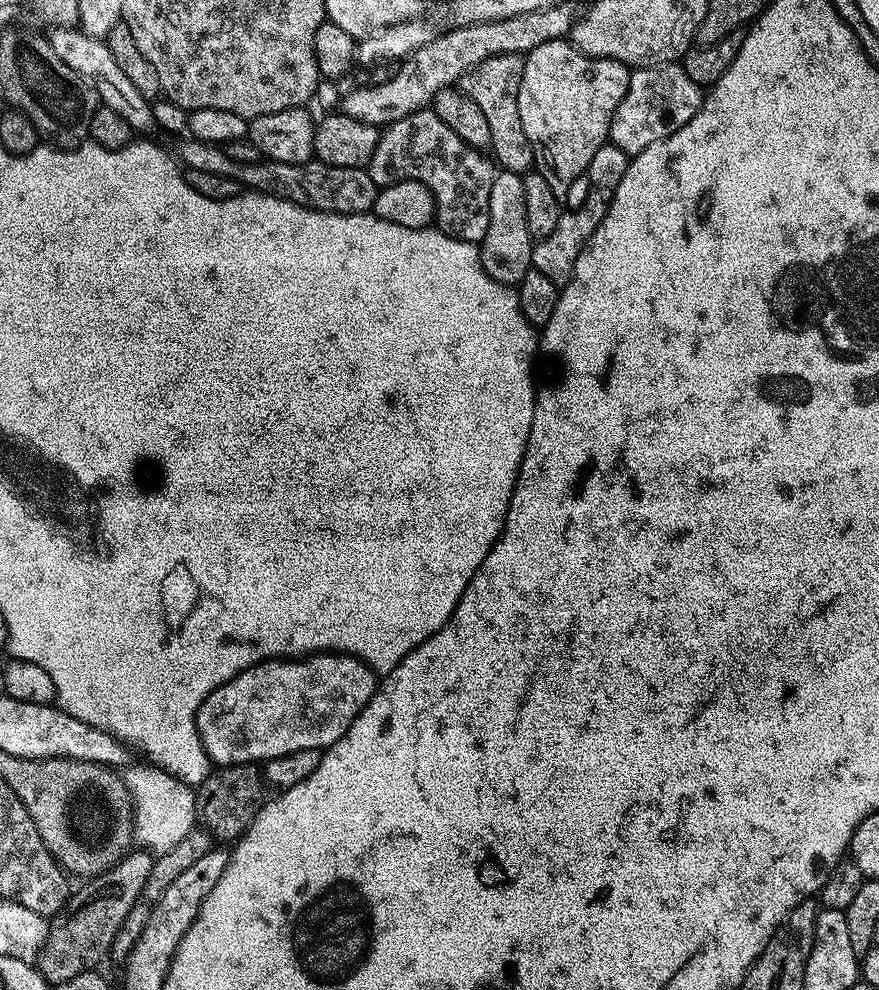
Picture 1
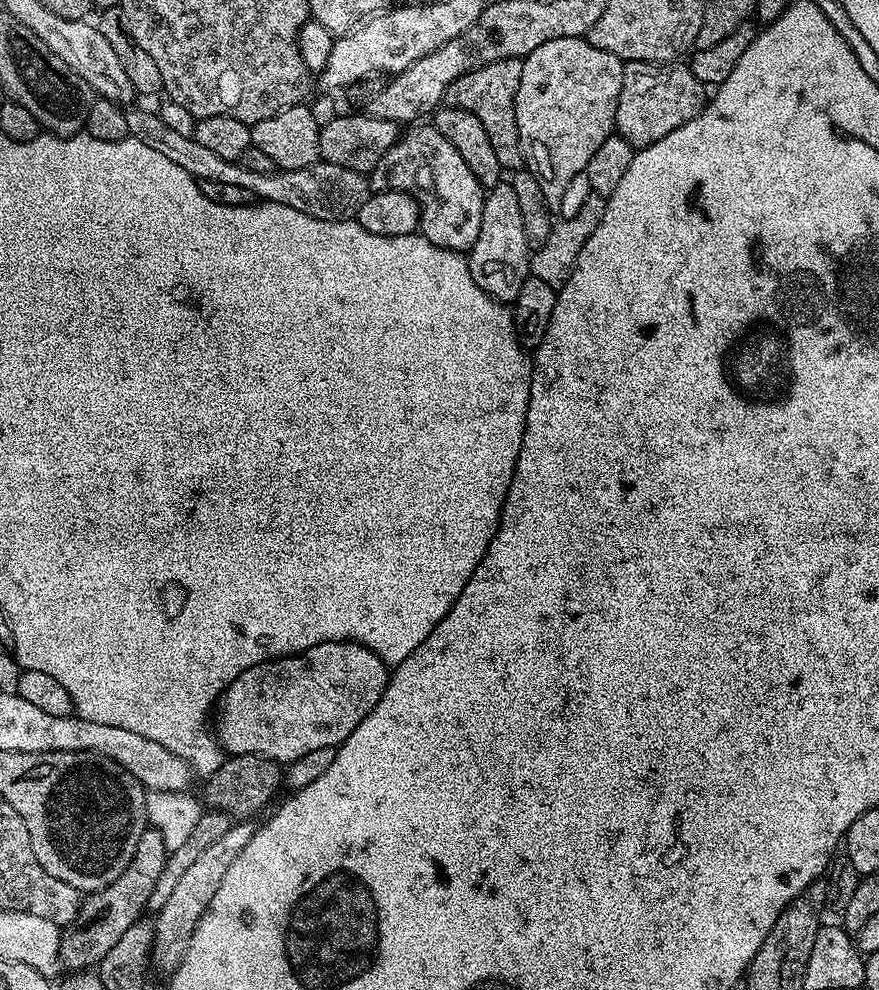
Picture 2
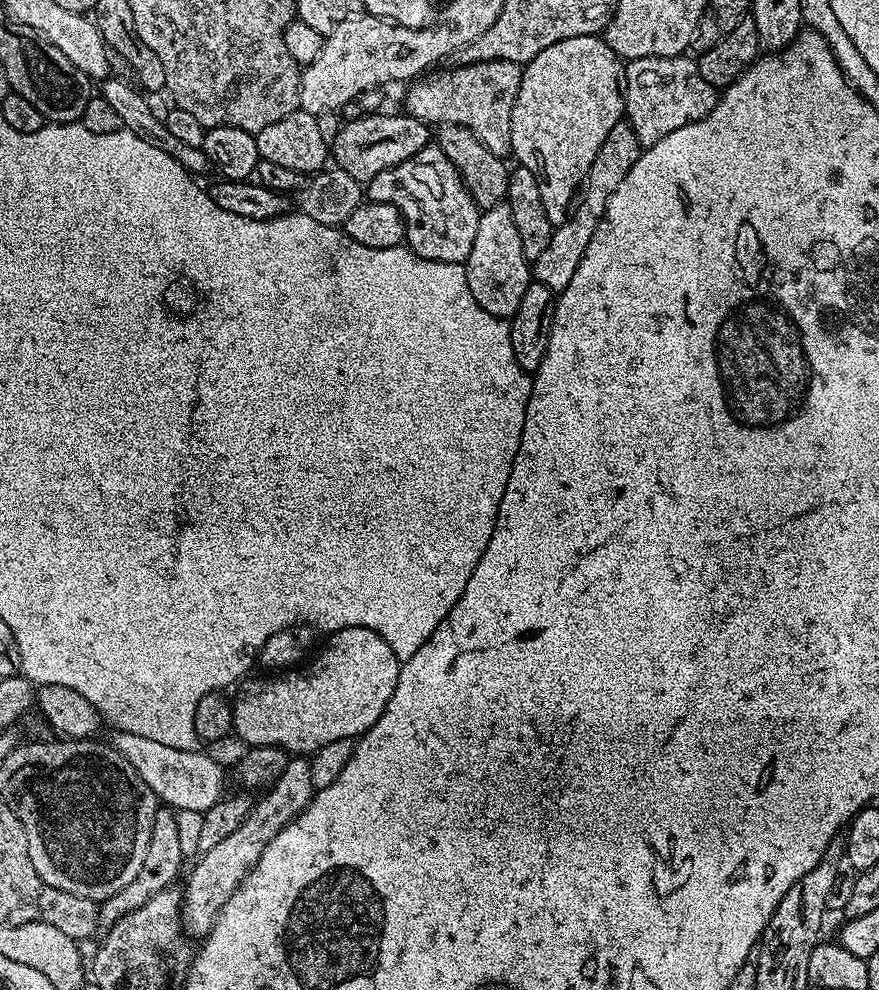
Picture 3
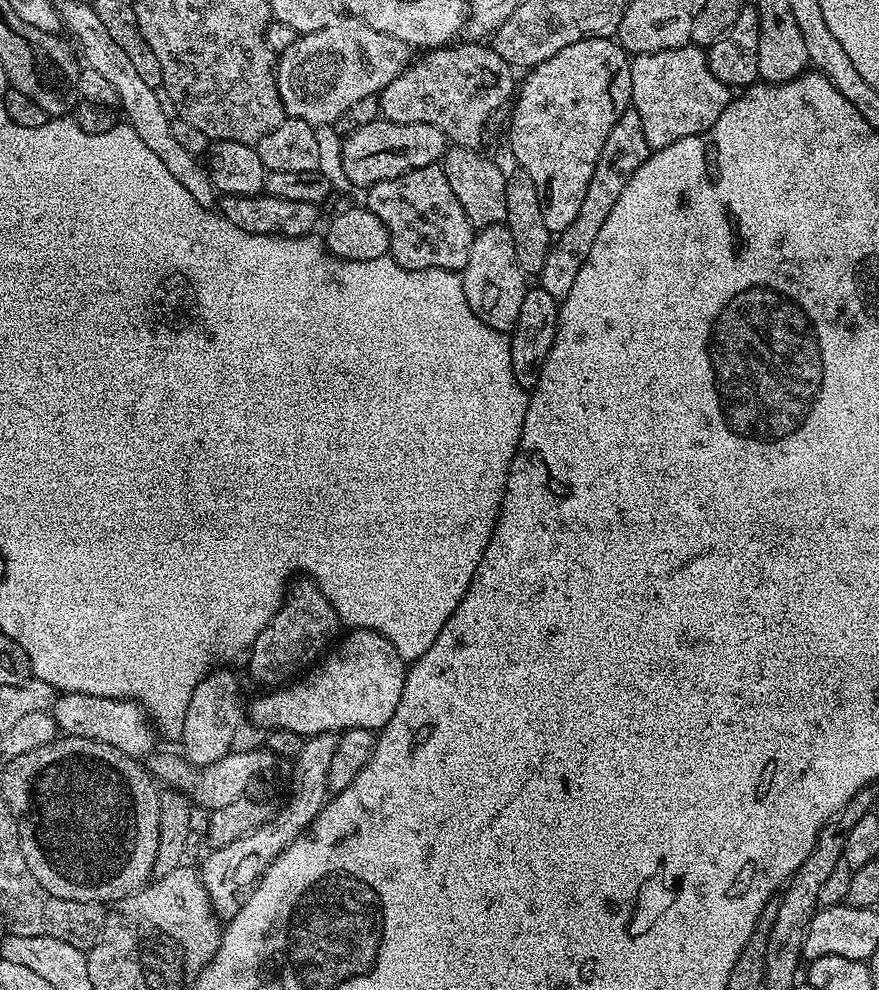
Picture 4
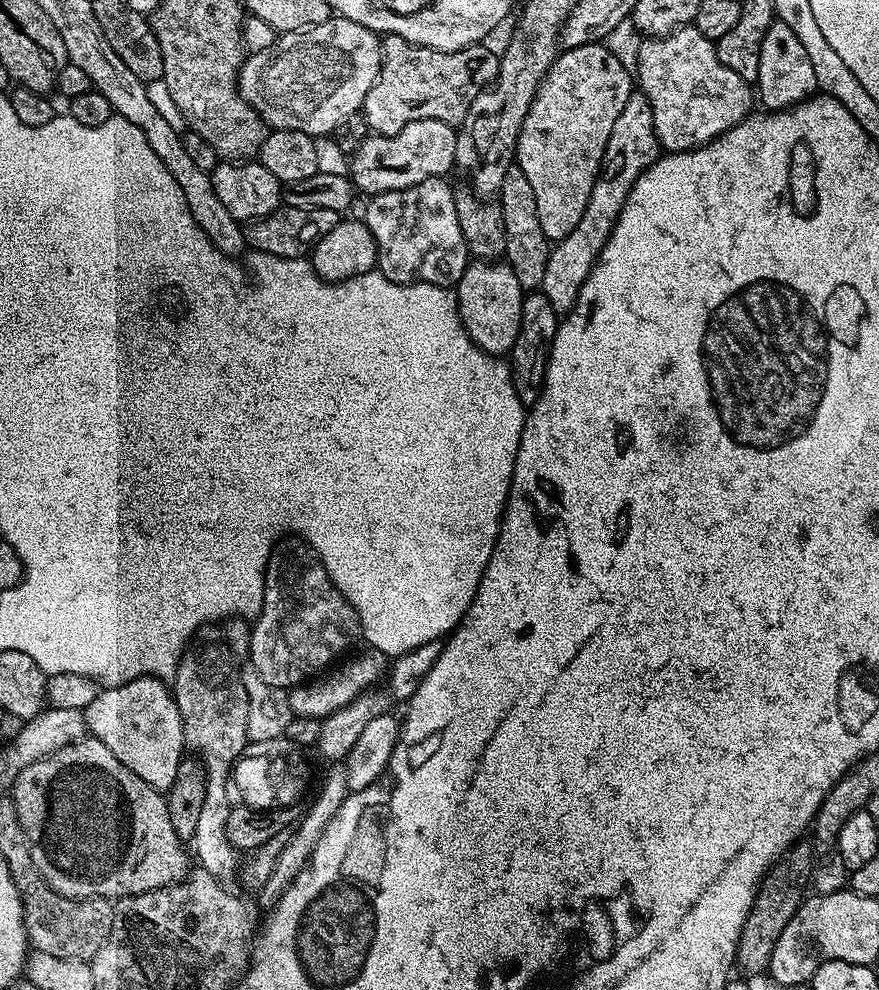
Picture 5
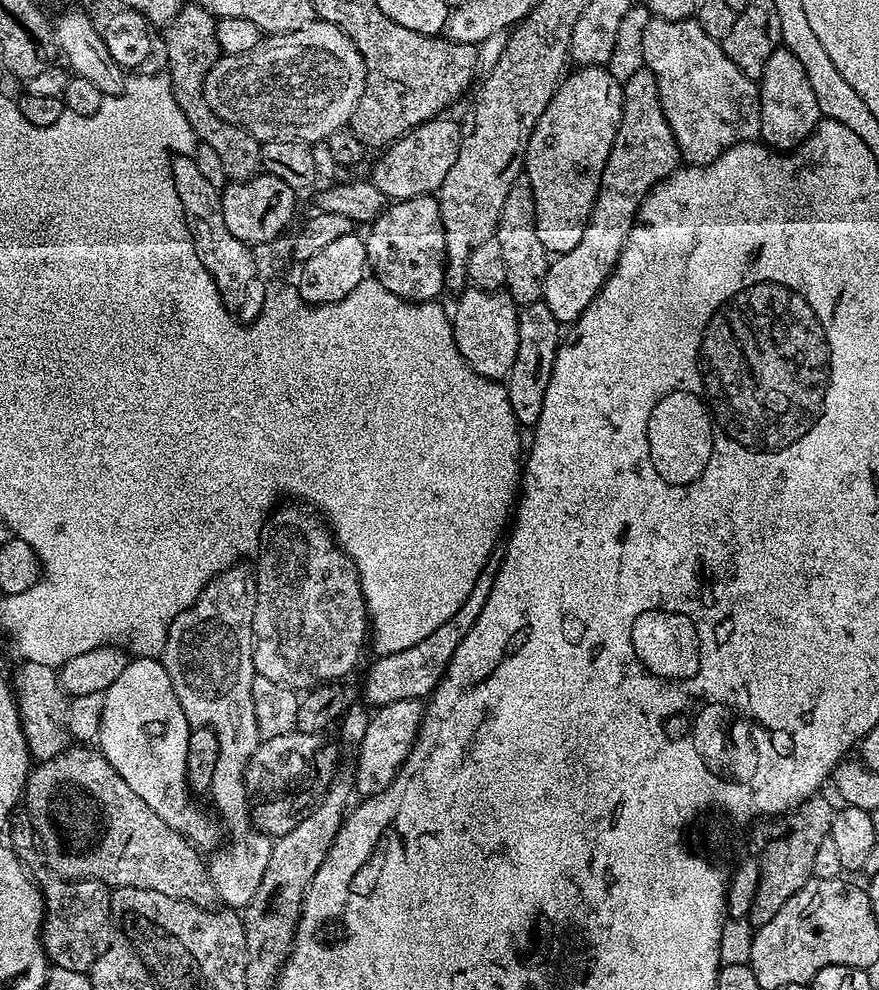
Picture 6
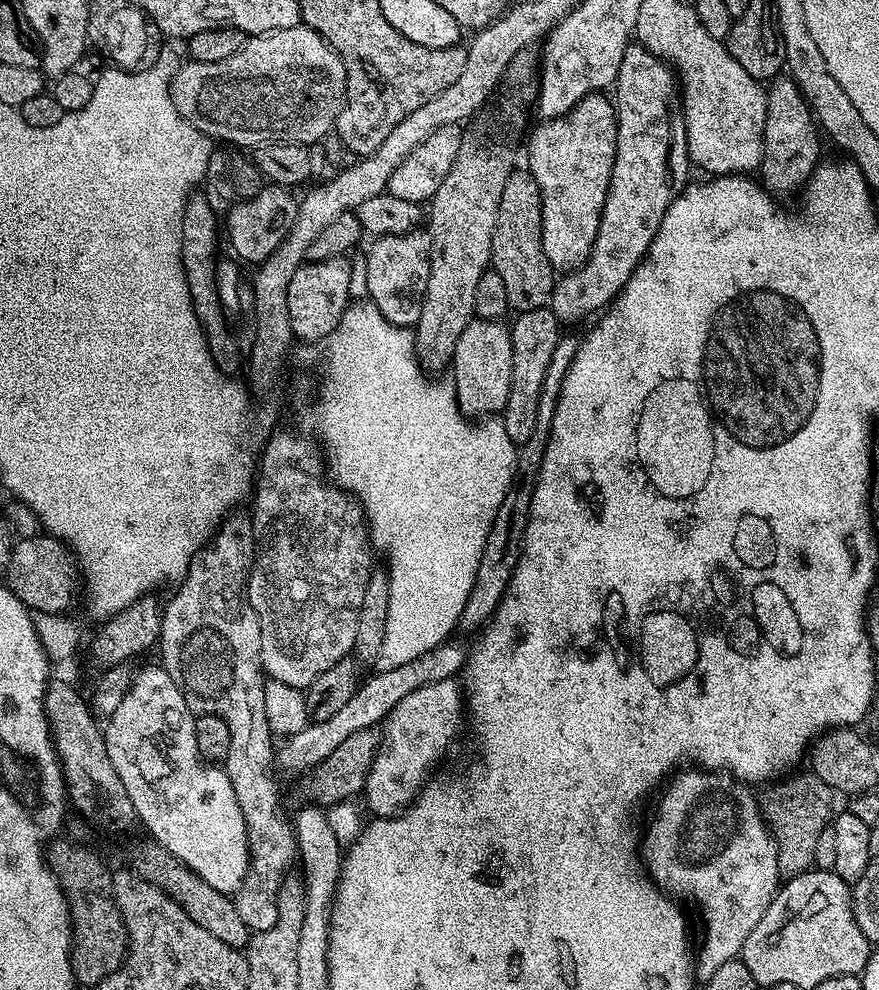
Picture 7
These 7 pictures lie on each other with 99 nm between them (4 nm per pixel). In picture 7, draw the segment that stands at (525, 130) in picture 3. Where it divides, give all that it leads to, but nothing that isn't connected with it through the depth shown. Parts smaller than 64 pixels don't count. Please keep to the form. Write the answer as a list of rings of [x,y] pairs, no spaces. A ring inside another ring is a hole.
[[[593,94],[582,98],[582,102],[566,114],[540,122],[528,140],[526,168],[532,173],[534,182],[538,182],[542,198],[542,250],[546,250],[552,269],[560,274],[573,272],[588,261],[598,234],[598,222],[602,218],[602,206],[606,202],[616,153],[616,105],[606,97]]]

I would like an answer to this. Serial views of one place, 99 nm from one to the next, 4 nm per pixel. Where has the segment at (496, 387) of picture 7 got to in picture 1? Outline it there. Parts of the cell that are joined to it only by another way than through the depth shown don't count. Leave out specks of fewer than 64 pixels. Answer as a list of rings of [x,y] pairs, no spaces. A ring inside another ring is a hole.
[[[497,171],[494,186],[490,186],[490,226],[486,230],[480,249],[480,261],[486,274],[499,284],[519,285],[520,279],[532,267],[533,238],[526,226],[526,190],[519,172]]]

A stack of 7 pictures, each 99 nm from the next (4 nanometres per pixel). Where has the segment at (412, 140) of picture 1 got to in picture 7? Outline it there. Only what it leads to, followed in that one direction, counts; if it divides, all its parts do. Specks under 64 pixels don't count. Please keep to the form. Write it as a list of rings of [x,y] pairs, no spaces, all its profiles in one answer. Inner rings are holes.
[[[413,230],[397,236],[378,236],[371,243],[368,261],[364,264],[367,299],[382,310],[382,318],[386,318],[386,322],[400,328],[412,328],[422,314],[426,282],[430,278],[432,238],[427,231]]]

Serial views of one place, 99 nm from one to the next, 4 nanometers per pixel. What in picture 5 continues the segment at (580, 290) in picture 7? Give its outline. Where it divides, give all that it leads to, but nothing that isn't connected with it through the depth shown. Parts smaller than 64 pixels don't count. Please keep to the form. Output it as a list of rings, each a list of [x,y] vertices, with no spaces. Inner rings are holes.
[[[633,90],[630,98],[626,98],[626,106],[622,106],[622,114],[618,114],[614,122],[614,130],[610,130],[610,142],[606,142],[600,173],[594,182],[594,190],[590,190],[586,211],[578,226],[574,226],[566,238],[551,245],[539,291],[544,293],[557,314],[566,314],[574,306],[578,290],[582,290],[582,282],[586,282],[602,246],[606,246],[634,182],[638,182],[640,175],[661,155],[658,134],[654,130],[654,110],[650,110],[650,102],[644,92]]]

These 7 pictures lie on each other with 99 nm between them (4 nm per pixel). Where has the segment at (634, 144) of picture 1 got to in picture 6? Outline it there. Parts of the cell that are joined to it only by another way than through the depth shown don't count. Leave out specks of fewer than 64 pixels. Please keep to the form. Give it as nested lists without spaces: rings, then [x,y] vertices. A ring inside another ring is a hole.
[[[694,18],[687,20],[649,19],[649,24],[640,32],[640,56],[643,67],[654,74],[658,82],[658,98],[662,102],[662,114],[670,122],[670,130],[678,142],[681,161],[685,165],[714,162],[732,144],[753,139],[760,131],[760,89],[730,58],[726,58],[721,41],[710,38],[706,30]]]

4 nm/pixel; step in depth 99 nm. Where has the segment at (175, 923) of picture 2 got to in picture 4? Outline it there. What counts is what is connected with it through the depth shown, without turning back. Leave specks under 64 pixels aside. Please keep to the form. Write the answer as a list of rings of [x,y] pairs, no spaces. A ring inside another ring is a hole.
[[[320,732],[316,736],[307,737],[303,741],[301,752],[291,761],[288,800],[281,812],[273,811],[266,823],[258,826],[250,834],[238,838],[238,842],[230,842],[230,846],[212,848],[209,856],[203,857],[204,865],[202,860],[198,868],[200,881],[204,883],[212,908],[221,921],[227,922],[234,914],[238,914],[245,896],[256,887],[268,867],[301,833],[307,831],[314,818],[324,808],[330,794],[328,790],[330,761],[334,759],[334,750],[338,750],[339,741],[339,735],[334,732]]]

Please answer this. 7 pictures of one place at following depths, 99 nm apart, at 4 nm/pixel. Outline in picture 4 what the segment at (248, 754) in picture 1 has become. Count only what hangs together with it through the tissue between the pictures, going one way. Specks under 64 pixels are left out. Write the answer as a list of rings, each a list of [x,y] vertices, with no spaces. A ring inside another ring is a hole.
[[[353,628],[347,634],[349,636],[341,635],[340,645],[336,649],[333,647],[303,678],[297,679],[291,686],[265,691],[268,692],[265,696],[258,697],[252,704],[251,723],[265,730],[293,731],[303,738],[320,732],[339,734],[351,728],[384,728],[386,722],[394,718],[394,710],[398,710],[398,702],[402,698],[406,661],[400,657],[398,650],[394,650],[394,646],[390,646],[387,638],[374,630]]]

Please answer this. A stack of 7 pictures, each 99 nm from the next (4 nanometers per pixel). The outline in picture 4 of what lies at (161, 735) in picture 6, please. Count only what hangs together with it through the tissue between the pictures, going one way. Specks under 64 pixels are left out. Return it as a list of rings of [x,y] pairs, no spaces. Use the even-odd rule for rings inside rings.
[[[66,692],[57,695],[50,709],[57,729],[65,736],[106,742],[133,758],[147,758],[157,747],[158,733],[147,712],[132,700],[102,698],[94,694]],[[153,747],[153,748],[152,748]]]

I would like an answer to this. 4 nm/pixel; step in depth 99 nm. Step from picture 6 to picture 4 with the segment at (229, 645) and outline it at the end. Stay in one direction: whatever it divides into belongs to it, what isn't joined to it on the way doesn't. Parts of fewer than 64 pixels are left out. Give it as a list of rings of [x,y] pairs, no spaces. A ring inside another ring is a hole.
[[[214,670],[204,677],[190,698],[182,737],[183,751],[192,764],[217,764],[232,752],[234,734],[242,722],[240,716],[240,684],[232,670]]]

